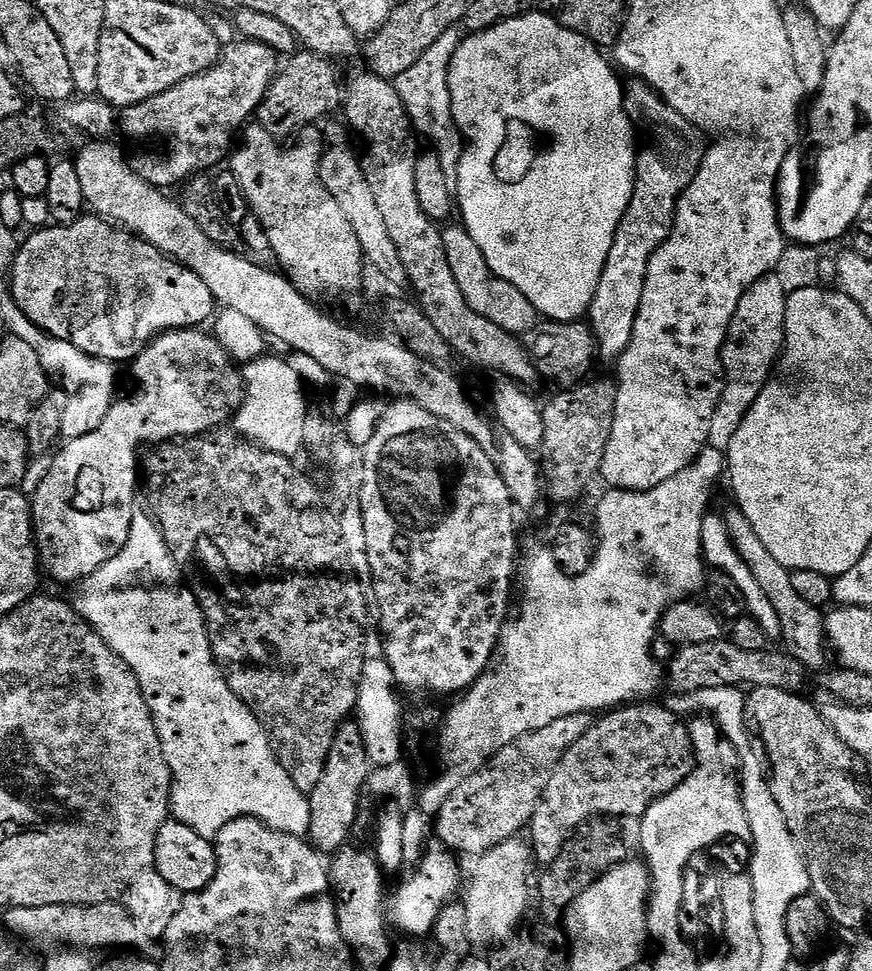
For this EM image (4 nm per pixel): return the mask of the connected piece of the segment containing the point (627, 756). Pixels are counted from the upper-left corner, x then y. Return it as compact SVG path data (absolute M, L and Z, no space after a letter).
M629 702L605 711L592 723L590 730L586 730L586 734L582 734L582 738L578 738L578 742L564 752L555 772L550 774L550 782L546 782L546 790L542 790L542 798L530 821L531 851L535 855L537 852L544 862L551 862L556 857L560 847L572 837L573 830L579 824L585 824L593 816L639 818L648 805L674 790L692 772L692 740L685 721L680 721L683 719L671 707L648 703L652 702Z

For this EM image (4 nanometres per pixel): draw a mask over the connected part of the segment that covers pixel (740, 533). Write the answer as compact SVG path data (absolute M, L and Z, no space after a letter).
M735 506L729 508L729 512L723 513L726 530L730 530L730 538L738 550L738 554L742 554L742 562L746 562L746 566L750 566L750 574L754 574L758 586L762 586L766 600L774 605L774 610L778 610L778 622L782 622L780 631L782 640L789 644L787 647L805 667L811 668L812 666L816 668L815 670L827 669L830 664L828 661L830 652L826 647L824 634L825 613L819 608L810 606L810 602L806 602L797 594L794 585L790 583L792 572L786 566L782 566L782 562L777 562L770 554L770 550L766 550L766 546L762 546L758 534L754 534L754 526L750 526L750 522L746 522L746 514L742 514L740 509Z

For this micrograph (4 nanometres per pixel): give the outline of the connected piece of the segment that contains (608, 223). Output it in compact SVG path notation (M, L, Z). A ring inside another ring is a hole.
M539 10L529 11L527 16L507 20L487 28L485 32L473 32L465 37L464 41L456 44L456 53L450 57L448 66L454 122L466 141L464 153L455 165L456 172L454 168L454 200L458 205L458 216L460 212L464 219L461 220L462 227L470 234L470 238L474 238L474 242L478 242L478 250L482 250L482 258L486 258L493 277L510 282L510 286L518 286L518 290L522 290L522 294L526 294L526 298L534 302L541 317L549 320L580 320L592 305L598 282L602 278L604 263L610 254L610 246L636 186L638 147L636 148L636 136L632 133L634 120L626 107L625 85L620 85L620 80L616 77L617 69L610 60L608 65L608 60L604 57L607 55L597 45L591 44L577 32L571 32L555 15Z

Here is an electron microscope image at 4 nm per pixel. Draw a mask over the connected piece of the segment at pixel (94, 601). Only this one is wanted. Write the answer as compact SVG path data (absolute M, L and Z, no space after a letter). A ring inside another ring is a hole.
M141 510L126 529L126 535L126 546L122 546L110 562L98 566L94 574L75 585L76 593L70 596L70 603L92 627L92 631L103 638L106 646L122 658L124 665L134 674L144 697L150 697L148 709L166 766L172 775L171 819L209 838L215 837L226 822L240 816L260 820L266 826L291 836L307 837L310 830L308 796L294 786L290 774L286 774L284 767L276 761L272 743L258 722L256 713L236 697L220 672L212 656L204 612L198 606L195 594L182 579L179 564L169 563L166 559L164 535L155 519ZM120 620L132 620L132 625L123 624Z

